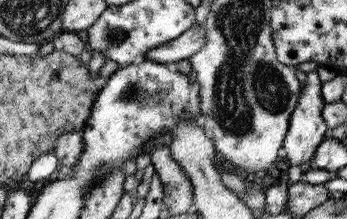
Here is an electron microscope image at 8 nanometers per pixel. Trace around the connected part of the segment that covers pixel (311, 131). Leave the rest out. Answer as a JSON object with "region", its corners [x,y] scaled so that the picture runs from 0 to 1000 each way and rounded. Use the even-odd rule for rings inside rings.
{"region":[[[908,324],[882,342],[879,388],[867,388],[859,470],[833,539],[833,594],[816,648],[836,763],[899,740],[914,671],[945,598],[925,525],[937,484],[937,452],[925,434],[925,365]]]}

